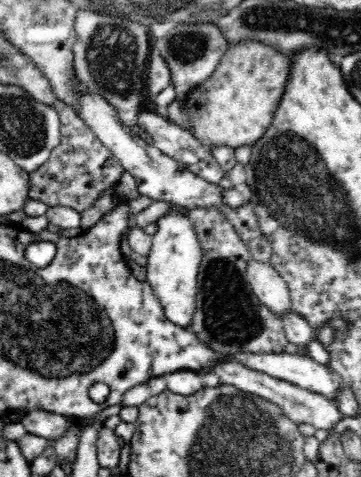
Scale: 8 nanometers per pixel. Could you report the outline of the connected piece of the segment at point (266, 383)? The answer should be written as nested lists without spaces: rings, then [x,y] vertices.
[[[232,360],[216,362],[210,372],[219,376],[220,384],[229,384],[238,388],[238,390],[250,392],[250,394],[270,400],[270,402],[278,405],[286,413],[288,418],[298,424],[312,424],[316,429],[320,428],[320,430],[328,431],[330,428],[336,426],[336,422],[340,422],[345,417],[338,410],[336,402],[328,400],[323,394],[310,392],[288,381],[280,380],[279,378],[268,376],[264,372],[247,368],[238,362],[233,362]]]

